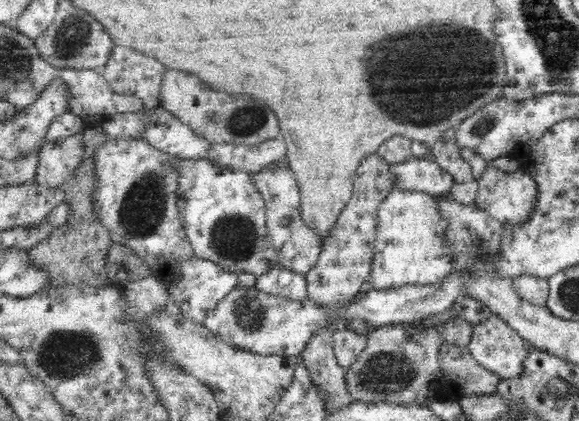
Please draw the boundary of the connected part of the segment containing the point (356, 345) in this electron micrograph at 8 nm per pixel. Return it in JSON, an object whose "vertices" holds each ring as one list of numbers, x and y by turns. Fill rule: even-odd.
{"vertices":[[336,328,333,331,333,351,339,365,351,365,367,347,368,341,368,331,360,334,351,328]]}

